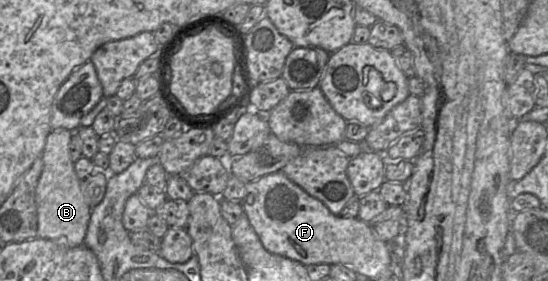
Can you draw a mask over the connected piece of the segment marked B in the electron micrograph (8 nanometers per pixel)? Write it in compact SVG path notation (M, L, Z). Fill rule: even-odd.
M58 128L48 134L39 156L43 160L43 170L35 189L36 237L65 243L71 247L83 244L92 210L80 186L75 163L70 157L69 145L73 133L74 131Z

